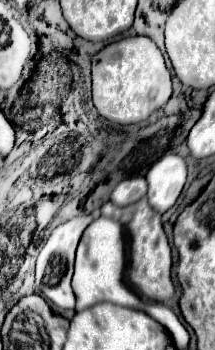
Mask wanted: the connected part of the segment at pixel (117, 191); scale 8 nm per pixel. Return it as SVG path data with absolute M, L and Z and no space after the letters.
M142 176L126 178L114 188L110 202L114 202L116 206L126 206L126 204L138 202L144 194L146 194L146 180Z

